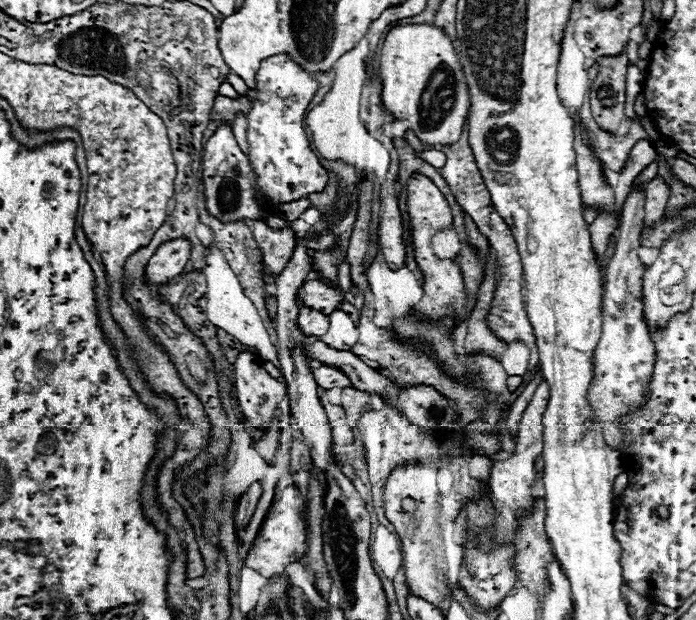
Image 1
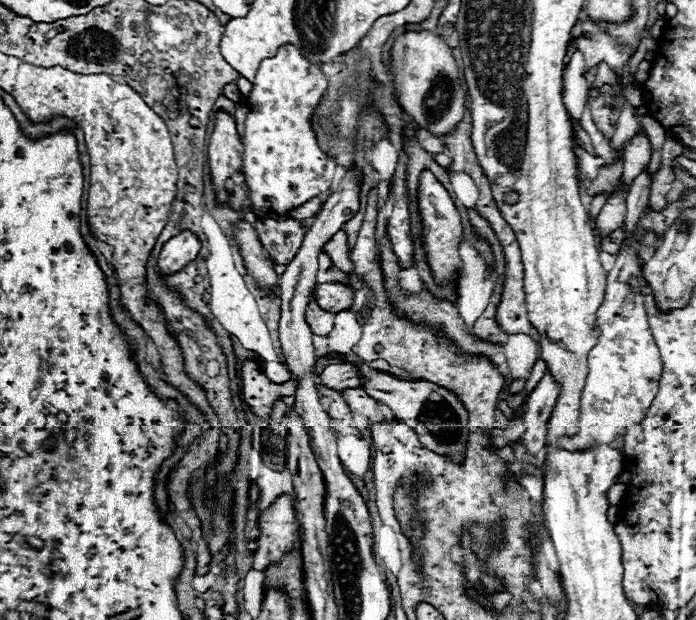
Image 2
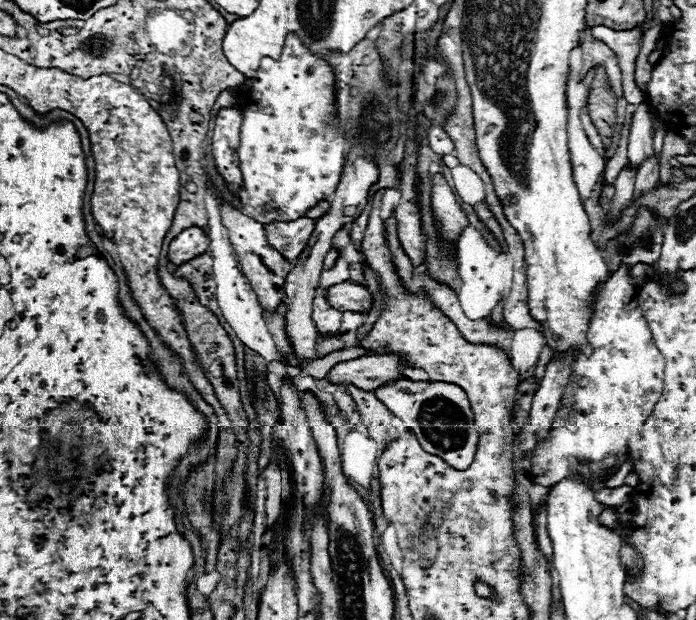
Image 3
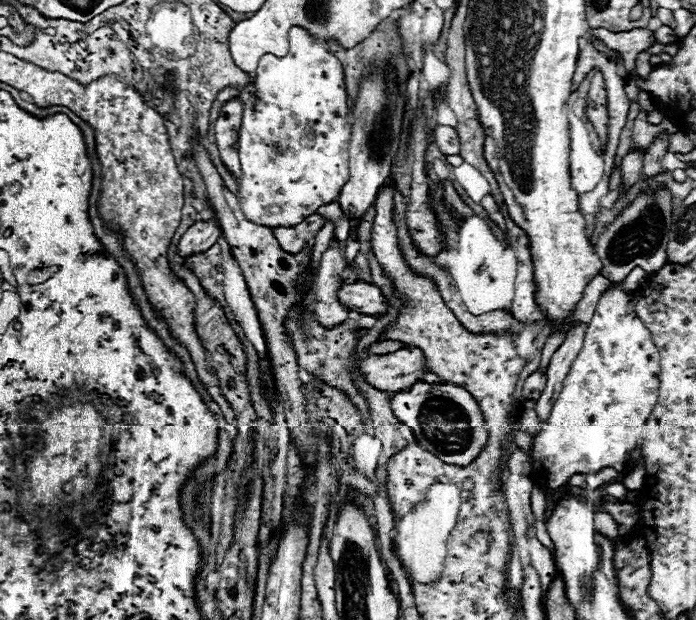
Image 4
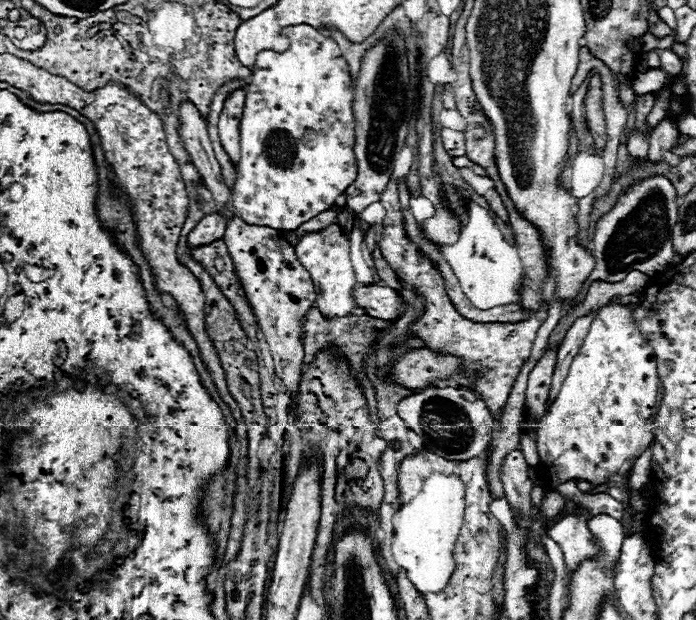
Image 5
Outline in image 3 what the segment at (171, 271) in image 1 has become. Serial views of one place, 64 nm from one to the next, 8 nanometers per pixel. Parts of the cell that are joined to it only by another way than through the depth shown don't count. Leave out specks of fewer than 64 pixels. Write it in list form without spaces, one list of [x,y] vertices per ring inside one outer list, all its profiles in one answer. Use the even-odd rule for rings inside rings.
[[[192,226],[192,228],[186,228],[182,234],[178,234],[172,240],[168,258],[174,264],[182,264],[182,262],[188,262],[188,260],[204,254],[208,250],[208,246],[210,246],[210,236],[202,228]]]

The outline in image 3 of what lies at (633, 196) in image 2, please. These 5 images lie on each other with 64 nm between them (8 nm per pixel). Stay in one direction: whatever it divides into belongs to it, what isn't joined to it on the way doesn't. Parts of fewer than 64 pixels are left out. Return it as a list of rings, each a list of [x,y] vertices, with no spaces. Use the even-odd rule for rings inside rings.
[[[652,154],[638,168],[634,196],[640,196],[640,194],[648,192],[658,182],[658,174],[660,174],[660,154]]]

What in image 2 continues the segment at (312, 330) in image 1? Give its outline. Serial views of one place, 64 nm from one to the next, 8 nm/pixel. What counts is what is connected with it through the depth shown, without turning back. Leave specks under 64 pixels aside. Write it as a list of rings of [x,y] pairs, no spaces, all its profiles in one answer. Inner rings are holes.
[[[316,300],[310,302],[310,314],[306,314],[306,318],[310,318],[310,328],[314,330],[314,334],[318,336],[328,336],[334,328],[334,318],[336,314],[324,310],[318,306]]]

